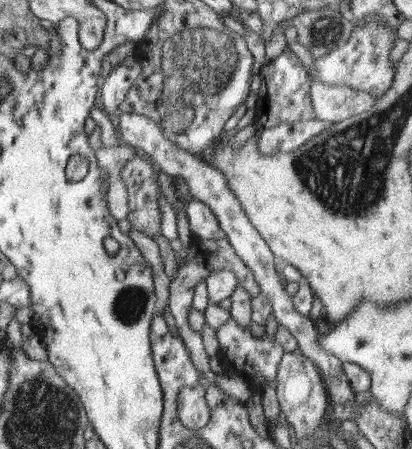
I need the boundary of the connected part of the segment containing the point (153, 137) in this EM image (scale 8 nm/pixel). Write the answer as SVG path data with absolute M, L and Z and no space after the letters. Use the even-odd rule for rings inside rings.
M127 113L116 116L114 120L117 126L118 138L122 143L132 145L140 154L148 157L151 162L157 163L163 170L163 173L173 176L180 175L185 182L189 183L190 198L202 201L212 209L220 228L226 233L227 240L234 248L234 251L237 252L237 256L254 273L255 281L260 287L260 293L271 302L273 315L276 317L279 325L285 327L294 335L298 342L300 353L306 355L309 361L313 362L318 368L329 402L333 406L339 406L343 403L354 403L356 395L344 374L342 361L319 345L318 340L321 338L318 334L317 326L310 319L310 316L301 315L295 309L292 298L287 296L285 285L281 283L283 278L280 278L276 272L276 262L278 260L274 258L274 254L270 251L266 241L245 215L238 199L234 197L229 189L222 171L205 163L203 156L193 155L193 153L185 151L185 148L177 147L175 143L165 139L164 131L157 126L157 123L153 123L150 118Z

